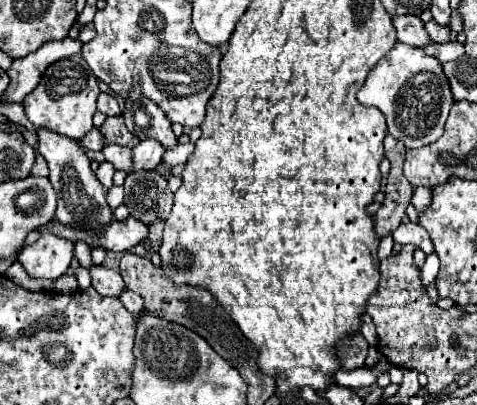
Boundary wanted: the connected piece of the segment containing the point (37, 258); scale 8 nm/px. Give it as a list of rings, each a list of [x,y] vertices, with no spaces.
[[[43,234],[37,242],[25,246],[17,260],[31,278],[55,280],[67,272],[73,260],[73,242],[57,234]]]

